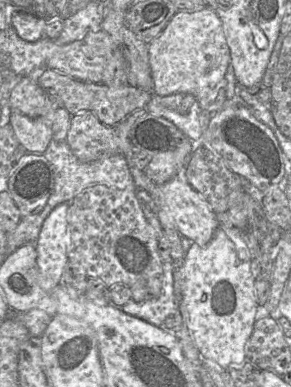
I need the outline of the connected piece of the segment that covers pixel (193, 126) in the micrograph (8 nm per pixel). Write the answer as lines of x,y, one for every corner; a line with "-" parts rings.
154,95
146,106
146,111
156,117
163,117
174,124
191,141
199,141
206,128
206,114
200,108
199,103
192,105
189,112
181,114
177,110
168,109
157,102

